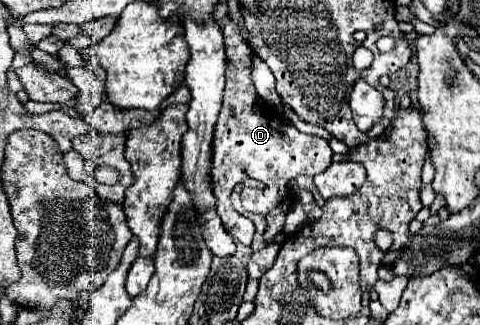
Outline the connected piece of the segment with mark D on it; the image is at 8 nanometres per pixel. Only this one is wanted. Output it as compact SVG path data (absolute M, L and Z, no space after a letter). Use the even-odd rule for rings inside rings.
M231 18L217 20L217 26L223 34L225 54L227 54L227 70L225 70L225 92L223 92L223 108L215 126L215 140L213 140L213 180L215 180L215 196L219 200L217 212L221 216L223 228L233 236L233 240L241 242L243 246L251 246L255 226L240 215L231 204L233 188L243 182L245 178L261 180L265 186L275 188L279 194L287 190L289 180L297 176L317 176L331 164L331 148L325 138L309 136L299 132L297 128L284 124L282 118L273 110L257 110L261 100L251 84L251 50L241 36L241 28Z

